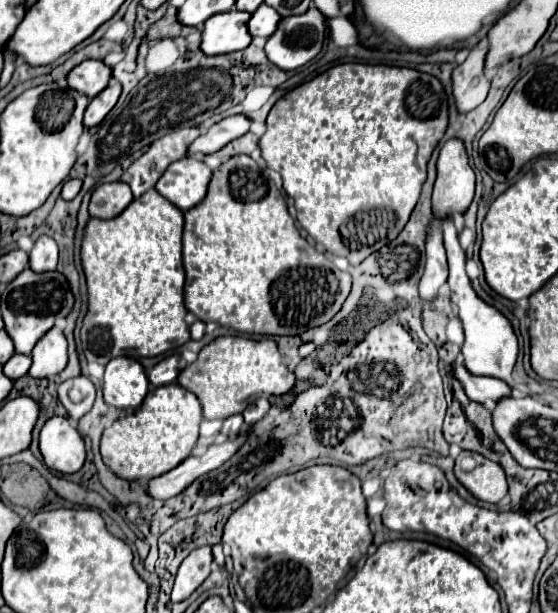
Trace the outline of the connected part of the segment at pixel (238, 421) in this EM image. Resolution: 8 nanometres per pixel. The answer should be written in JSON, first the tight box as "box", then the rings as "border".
{"box":[221,416,243,438],"border":[[[231,416],[227,420],[223,420],[223,428],[221,428],[221,438],[233,438],[235,434],[239,434],[239,430],[243,428],[243,416]]]}

